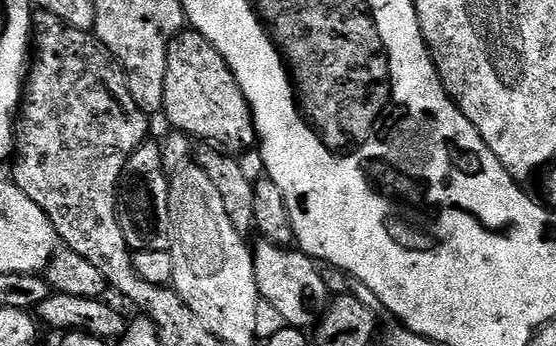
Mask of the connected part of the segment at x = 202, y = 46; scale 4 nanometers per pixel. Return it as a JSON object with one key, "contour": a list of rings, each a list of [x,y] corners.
{"contour":[[[186,29],[169,42],[163,101],[163,115],[169,118],[169,127],[188,135],[193,141],[221,149],[254,146],[253,114],[249,102],[237,88],[227,61],[223,61],[215,45],[197,31]]]}

